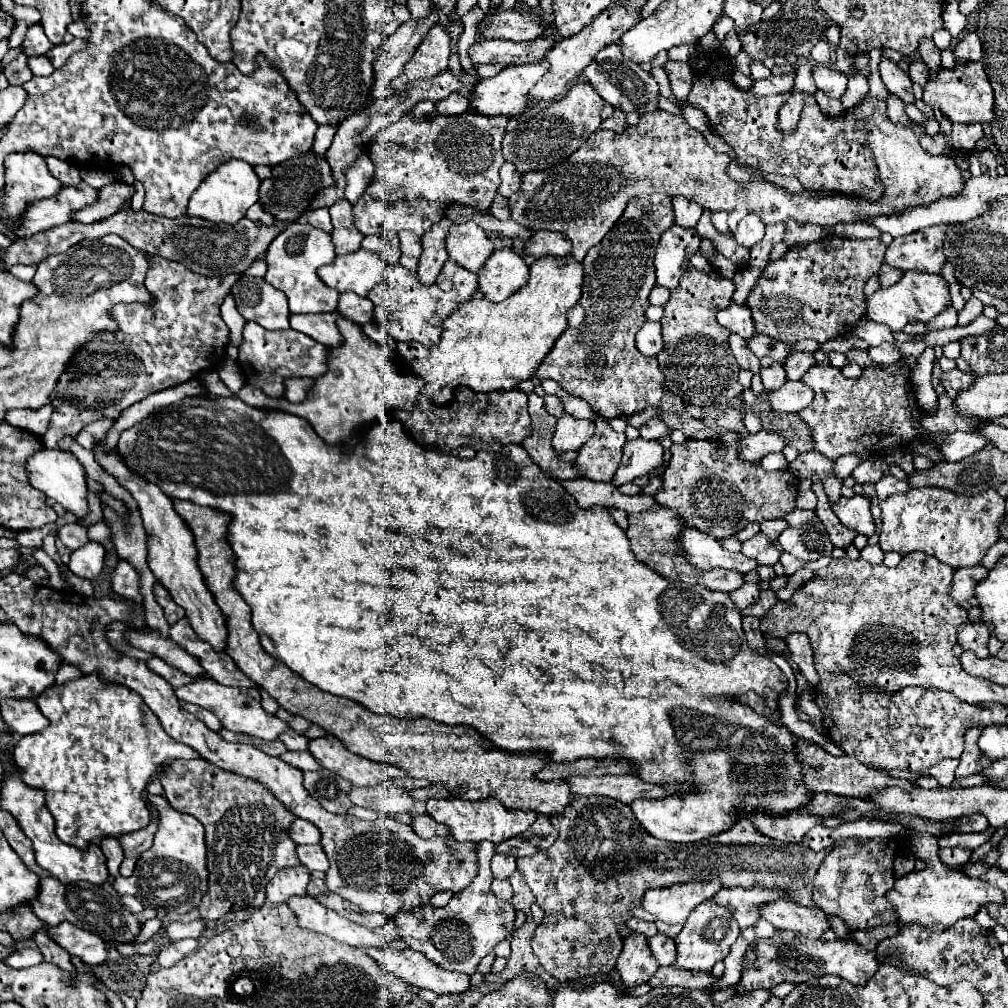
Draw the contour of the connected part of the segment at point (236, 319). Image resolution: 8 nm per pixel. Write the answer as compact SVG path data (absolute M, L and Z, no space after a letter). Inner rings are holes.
M228 294L222 305L220 306L221 316L224 322L230 328L229 345L240 346L242 344L242 332L246 320L240 315L237 310L234 296Z

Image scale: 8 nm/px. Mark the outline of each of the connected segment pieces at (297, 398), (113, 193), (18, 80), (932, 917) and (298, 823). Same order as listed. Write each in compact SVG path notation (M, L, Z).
M286 378L284 388L286 388L286 398L288 402L302 402L306 398L306 392L312 386L312 378Z
M112 182L104 188L98 190L98 200L90 206L84 206L82 210L72 214L74 222L82 222L82 224L92 224L92 222L100 222L112 214L116 214L120 210L120 206L134 194L134 188L130 184L124 182Z
M20 54L18 58L14 58L6 68L4 68L4 76L8 80L10 86L22 86L26 80L32 78L30 74L30 68L26 66L26 58L24 54Z
M916 832L910 836L910 850L916 858L926 863L920 872L910 872L896 880L894 890L890 890L888 900L896 906L900 922L918 922L922 926L954 926L962 918L974 918L976 912L990 904L1004 904L1004 894L990 882L982 882L966 876L962 870L952 870L944 866L939 858L938 838L928 833Z
M294 820L288 828L288 836L296 844L318 844L320 842L318 828L310 826L310 822L306 822L306 820Z

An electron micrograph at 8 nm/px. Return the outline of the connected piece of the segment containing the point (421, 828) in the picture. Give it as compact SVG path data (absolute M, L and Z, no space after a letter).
M418 814L412 818L412 830L424 838L424 840L430 840L434 836L448 836L450 830L446 830L442 824L434 822L428 814Z

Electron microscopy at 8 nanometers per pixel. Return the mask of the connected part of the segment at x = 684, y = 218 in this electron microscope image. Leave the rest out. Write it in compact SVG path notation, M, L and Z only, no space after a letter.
M682 196L674 198L674 212L676 212L676 224L682 228L696 228L700 216L702 216L702 206L698 206L696 202L690 202Z

